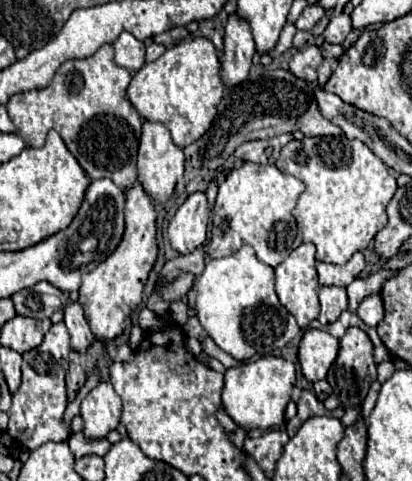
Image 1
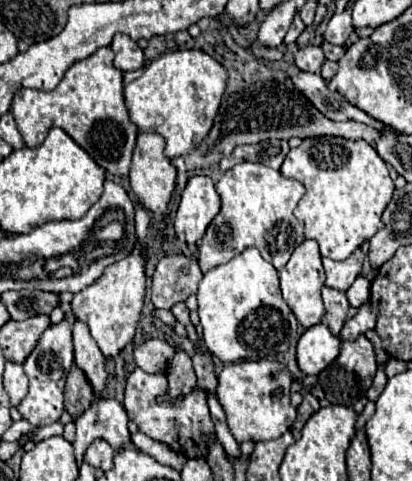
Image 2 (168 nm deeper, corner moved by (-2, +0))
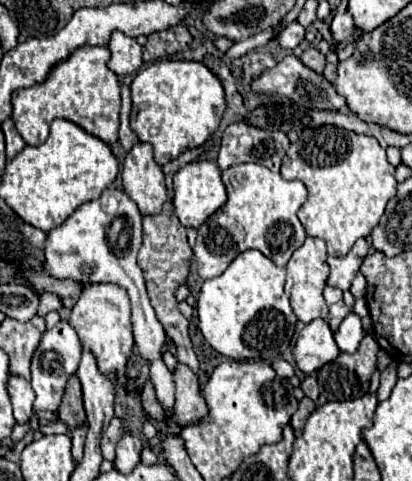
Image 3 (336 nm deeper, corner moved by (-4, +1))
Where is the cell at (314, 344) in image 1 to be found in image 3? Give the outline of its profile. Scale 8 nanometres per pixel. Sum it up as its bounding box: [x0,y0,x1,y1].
[294,319,340,373]

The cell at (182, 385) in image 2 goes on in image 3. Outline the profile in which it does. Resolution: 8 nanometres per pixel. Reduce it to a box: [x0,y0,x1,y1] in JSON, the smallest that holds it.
[172,363,208,427]

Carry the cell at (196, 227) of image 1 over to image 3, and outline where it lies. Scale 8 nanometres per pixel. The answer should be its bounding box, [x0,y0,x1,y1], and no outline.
[174,161,226,229]

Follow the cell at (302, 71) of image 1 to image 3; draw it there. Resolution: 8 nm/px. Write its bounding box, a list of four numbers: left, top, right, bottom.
[302,47,326,73]

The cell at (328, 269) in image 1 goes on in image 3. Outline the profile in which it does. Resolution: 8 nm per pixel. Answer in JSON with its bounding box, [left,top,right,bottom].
[328,239,368,291]

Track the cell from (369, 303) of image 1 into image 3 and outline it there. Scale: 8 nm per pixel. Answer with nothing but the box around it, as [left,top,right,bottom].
[334,313,366,353]

